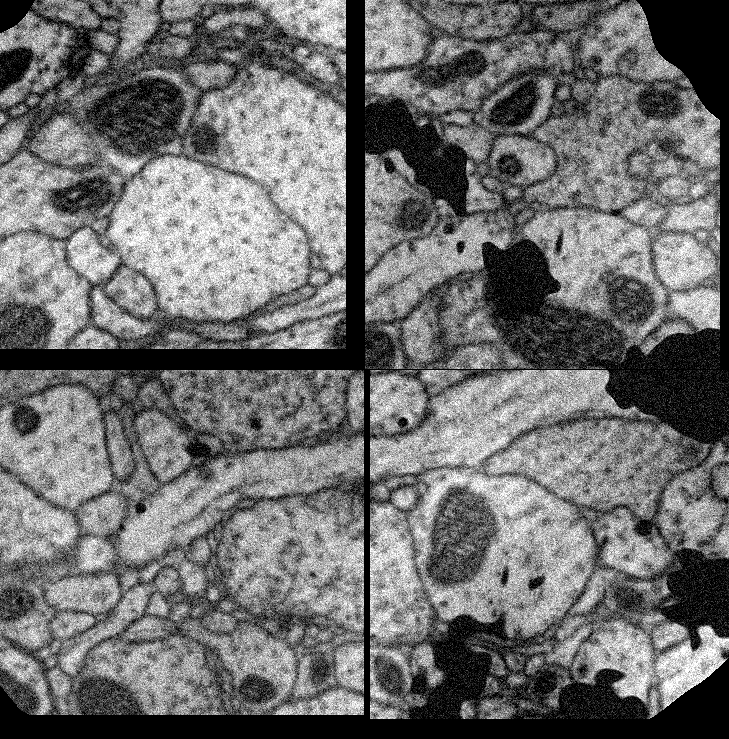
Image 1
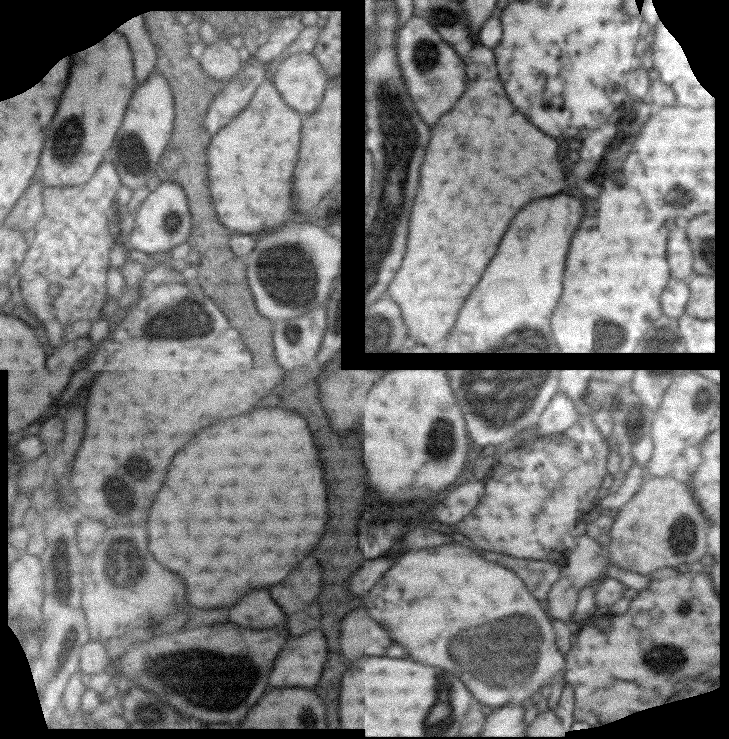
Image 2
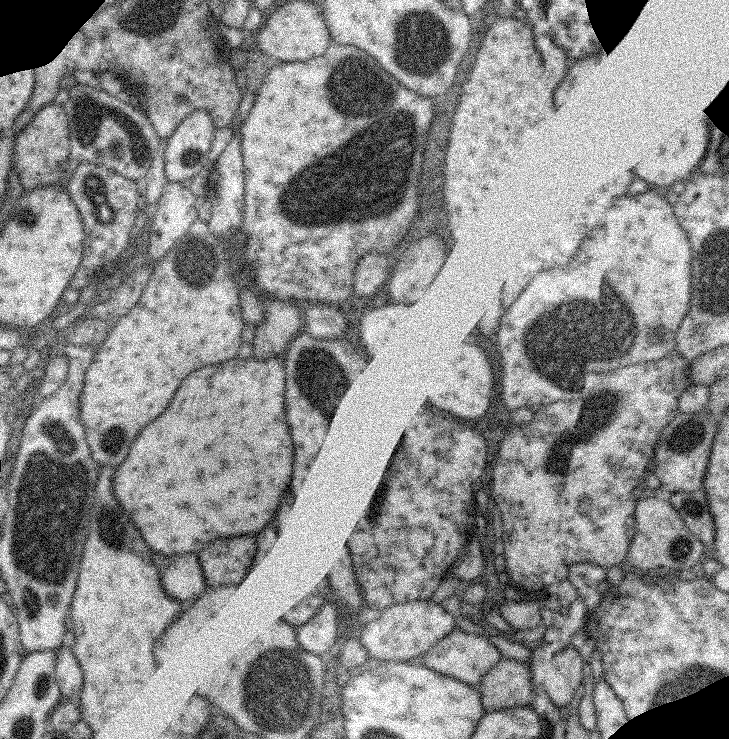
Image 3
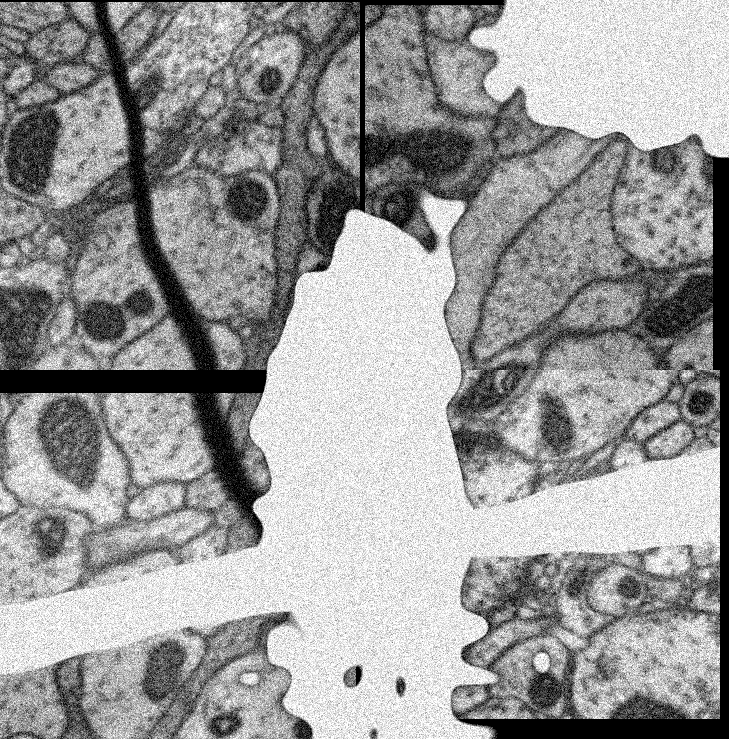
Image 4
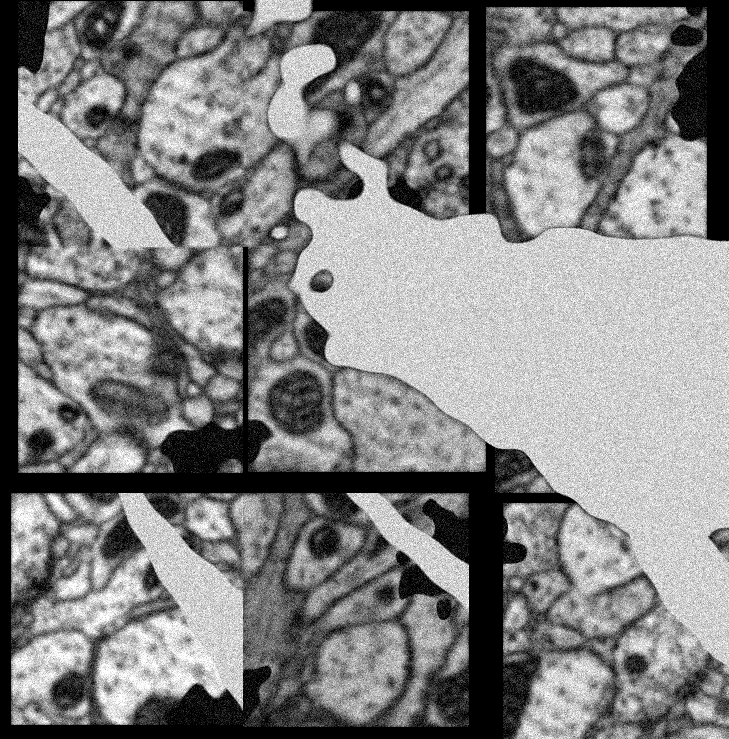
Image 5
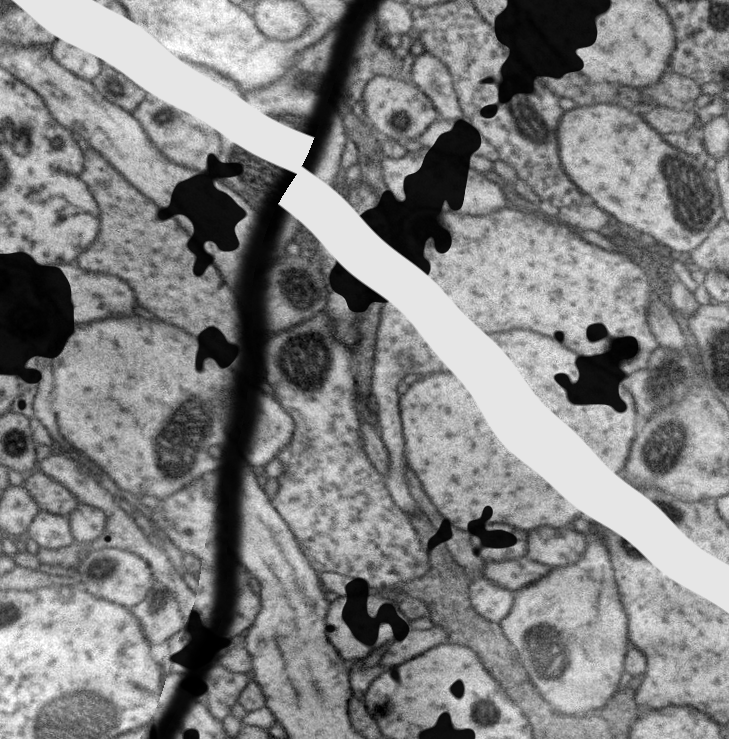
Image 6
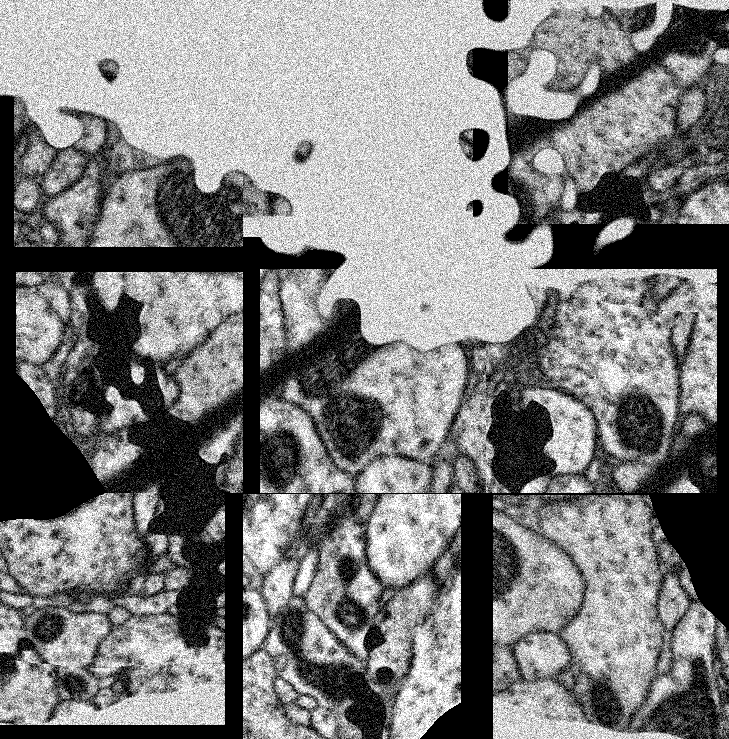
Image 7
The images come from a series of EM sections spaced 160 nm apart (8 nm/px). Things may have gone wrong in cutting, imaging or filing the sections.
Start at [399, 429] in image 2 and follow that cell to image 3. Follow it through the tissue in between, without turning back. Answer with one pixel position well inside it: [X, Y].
[456, 376]

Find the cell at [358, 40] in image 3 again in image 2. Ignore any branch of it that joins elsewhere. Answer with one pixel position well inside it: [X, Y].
[432, 73]

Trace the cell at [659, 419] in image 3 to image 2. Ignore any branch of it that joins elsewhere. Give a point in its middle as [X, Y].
[541, 502]

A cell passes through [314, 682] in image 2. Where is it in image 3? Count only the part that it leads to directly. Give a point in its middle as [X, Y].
[319, 635]

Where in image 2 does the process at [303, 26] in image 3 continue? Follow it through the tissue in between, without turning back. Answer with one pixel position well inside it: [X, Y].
[299, 79]

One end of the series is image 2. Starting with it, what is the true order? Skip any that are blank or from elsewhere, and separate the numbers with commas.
2, 5, 4, 6, 1, 7, 3

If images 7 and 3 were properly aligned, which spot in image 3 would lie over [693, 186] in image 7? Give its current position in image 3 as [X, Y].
[46, 331]

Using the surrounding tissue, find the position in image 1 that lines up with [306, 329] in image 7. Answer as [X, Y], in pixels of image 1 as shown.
[535, 407]

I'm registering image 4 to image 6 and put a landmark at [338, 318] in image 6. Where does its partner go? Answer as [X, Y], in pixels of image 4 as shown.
[305, 266]

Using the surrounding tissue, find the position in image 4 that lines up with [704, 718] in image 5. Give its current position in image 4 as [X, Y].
[204, 150]

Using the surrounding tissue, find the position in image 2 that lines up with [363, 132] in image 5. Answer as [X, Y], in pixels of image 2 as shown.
[445, 53]

